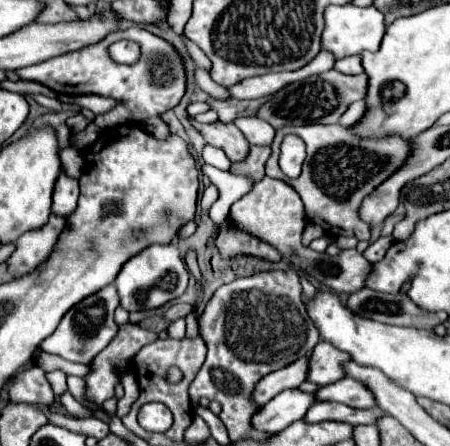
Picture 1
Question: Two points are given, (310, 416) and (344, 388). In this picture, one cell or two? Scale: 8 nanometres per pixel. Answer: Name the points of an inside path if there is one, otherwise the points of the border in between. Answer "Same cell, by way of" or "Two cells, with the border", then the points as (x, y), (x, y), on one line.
Two cells, with the border (315, 402), (328, 401), (342, 403), (343, 405), (355, 409), (376, 408)

